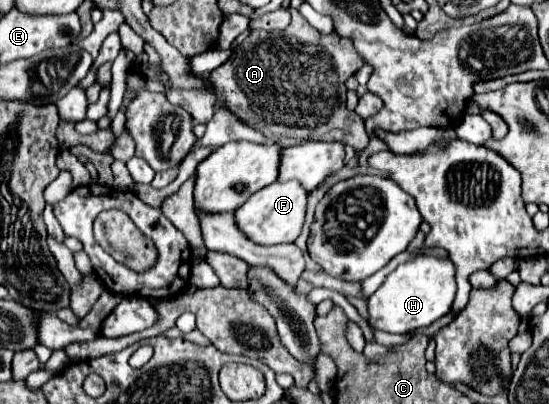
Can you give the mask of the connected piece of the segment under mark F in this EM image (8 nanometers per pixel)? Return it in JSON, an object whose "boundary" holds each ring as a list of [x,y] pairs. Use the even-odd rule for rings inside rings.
{"boundary":[[[274,182],[258,192],[254,192],[236,212],[236,226],[246,234],[248,240],[262,246],[282,244],[282,242],[294,242],[302,230],[304,214],[306,214],[306,190],[296,182]]]}

